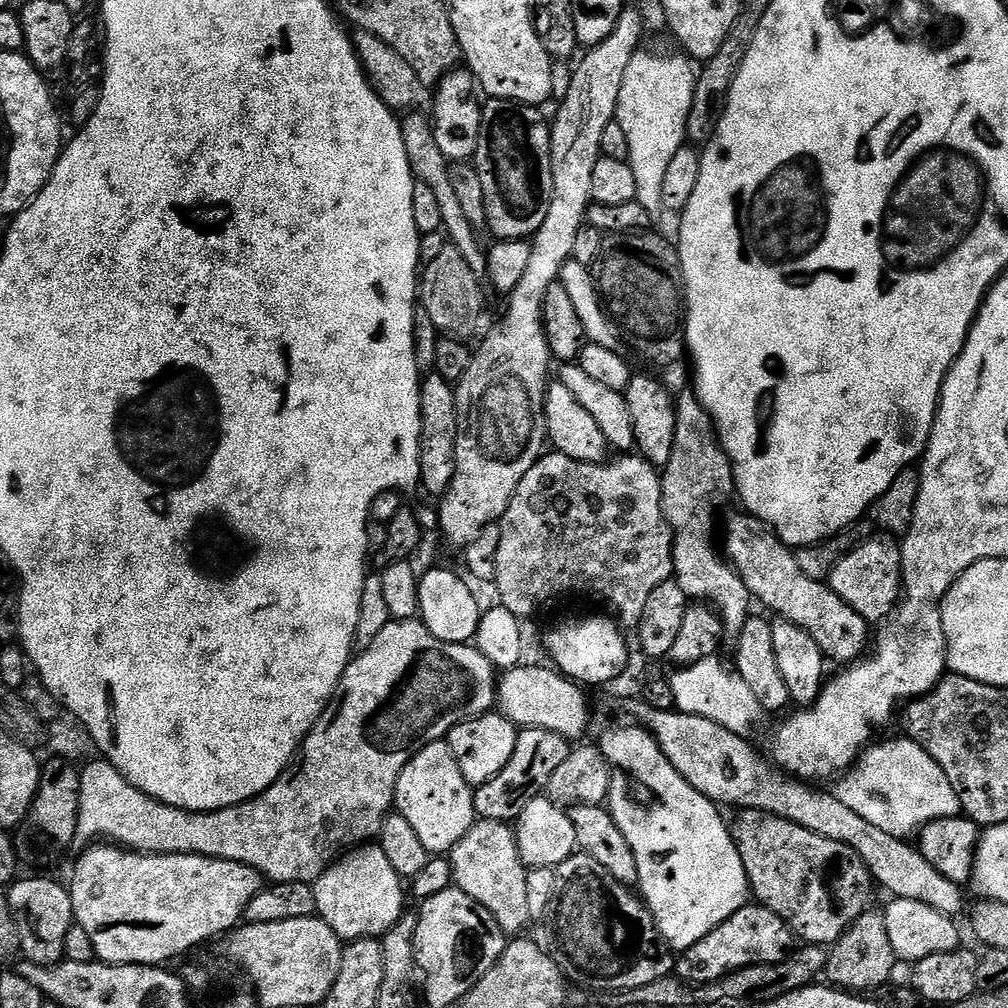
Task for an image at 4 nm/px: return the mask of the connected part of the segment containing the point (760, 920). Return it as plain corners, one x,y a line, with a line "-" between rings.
752,902
748,907
726,918
722,926
710,930
706,938
694,942
694,946
679,953
674,960
674,972
683,980
689,980
691,984
714,982
746,966
782,962
782,958
786,958
789,952
793,951
792,940
794,941
794,933
784,919
763,904

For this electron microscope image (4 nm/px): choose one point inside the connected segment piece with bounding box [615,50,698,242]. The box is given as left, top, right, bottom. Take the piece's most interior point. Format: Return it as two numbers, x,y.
654,105

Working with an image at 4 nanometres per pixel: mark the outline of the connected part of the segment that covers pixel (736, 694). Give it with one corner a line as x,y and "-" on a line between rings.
711,656
702,662
685,664
675,669
672,680
667,681
671,703
675,711
686,714
698,714
698,718
710,718
710,722
718,722
718,726
726,726
734,734
748,738
755,730
756,723
762,717
762,709
758,698
750,691
750,686
742,682
742,678
731,667
728,668
720,658

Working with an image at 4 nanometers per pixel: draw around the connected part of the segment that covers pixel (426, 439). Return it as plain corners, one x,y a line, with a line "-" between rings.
429,374
420,385
420,484
435,498
443,497
456,473
458,410
456,389
442,377

